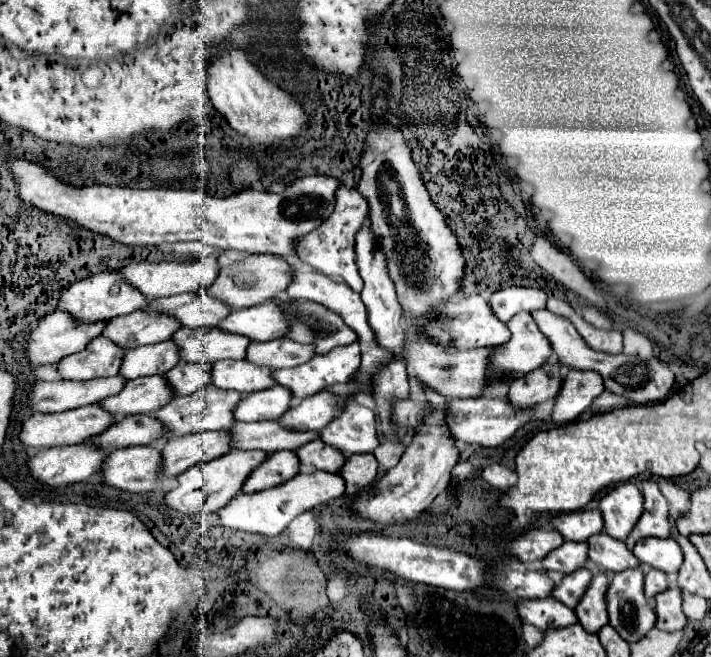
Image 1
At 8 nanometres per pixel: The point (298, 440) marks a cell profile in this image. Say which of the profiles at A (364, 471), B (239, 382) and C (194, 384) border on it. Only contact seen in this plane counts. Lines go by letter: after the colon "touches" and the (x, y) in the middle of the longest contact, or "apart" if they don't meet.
A: apart
B: apart
C: apart

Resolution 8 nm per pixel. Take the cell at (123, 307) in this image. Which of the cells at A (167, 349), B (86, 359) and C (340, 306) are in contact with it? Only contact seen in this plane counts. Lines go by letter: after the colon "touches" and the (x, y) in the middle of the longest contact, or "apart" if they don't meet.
A: apart
B: apart
C: apart

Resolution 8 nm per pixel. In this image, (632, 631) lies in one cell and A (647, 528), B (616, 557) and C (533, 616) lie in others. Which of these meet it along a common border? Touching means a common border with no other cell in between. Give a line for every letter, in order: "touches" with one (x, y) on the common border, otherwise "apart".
A: apart
B: touches (628, 568)
C: apart

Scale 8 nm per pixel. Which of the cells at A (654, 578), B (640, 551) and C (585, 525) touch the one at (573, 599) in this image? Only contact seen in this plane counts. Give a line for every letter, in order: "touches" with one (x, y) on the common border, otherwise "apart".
A: apart
B: apart
C: apart

